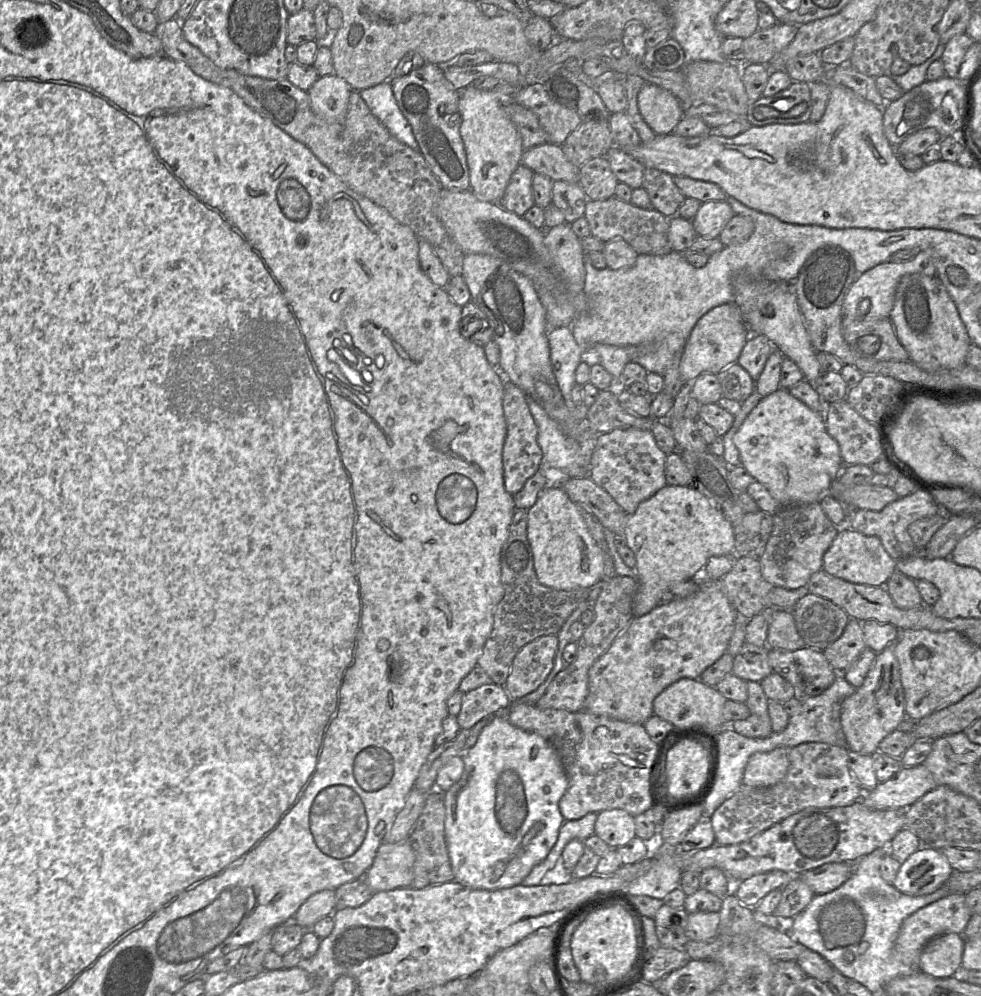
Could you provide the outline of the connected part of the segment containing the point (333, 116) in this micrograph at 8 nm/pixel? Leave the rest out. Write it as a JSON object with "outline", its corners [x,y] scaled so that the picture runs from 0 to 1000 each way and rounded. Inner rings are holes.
{"outline":[[[339,73],[325,77],[313,93],[322,115],[337,123],[350,123],[359,91],[351,79]]]}

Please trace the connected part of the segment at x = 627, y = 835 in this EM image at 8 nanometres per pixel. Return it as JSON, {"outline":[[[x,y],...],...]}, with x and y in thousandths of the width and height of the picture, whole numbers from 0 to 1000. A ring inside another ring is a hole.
{"outline":[[[635,812],[616,813],[610,816],[607,837],[623,851],[636,849],[648,840],[647,819]]]}

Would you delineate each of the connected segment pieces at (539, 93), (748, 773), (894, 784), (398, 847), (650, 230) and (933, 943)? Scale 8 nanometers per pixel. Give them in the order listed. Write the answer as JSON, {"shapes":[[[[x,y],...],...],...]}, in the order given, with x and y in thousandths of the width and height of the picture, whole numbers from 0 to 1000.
{"shapes":[[[[554,83],[532,87],[525,95],[525,103],[543,111],[558,137],[558,143],[573,147],[593,119],[583,109],[565,101]]],[[[796,749],[766,758],[758,773],[757,788],[784,790],[795,785],[804,771],[805,752]]],[[[941,767],[919,770],[911,780],[880,798],[879,804],[896,813],[925,812],[953,789],[950,777]]],[[[416,842],[388,846],[371,884],[379,897],[418,891],[421,884],[422,854]]],[[[627,198],[619,201],[599,201],[595,219],[600,225],[602,236],[616,244],[636,241],[650,256],[678,256],[686,252],[681,241],[684,218],[674,215],[667,209],[654,210]]],[[[963,937],[949,943],[940,953],[937,975],[953,982],[971,981],[981,971],[982,939]]]]}

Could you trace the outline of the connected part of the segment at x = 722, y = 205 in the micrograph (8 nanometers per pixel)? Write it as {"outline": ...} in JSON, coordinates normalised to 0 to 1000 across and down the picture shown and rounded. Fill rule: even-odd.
{"outline":[[[739,201],[722,202],[714,206],[704,222],[710,236],[730,239],[748,216],[745,207]]]}

